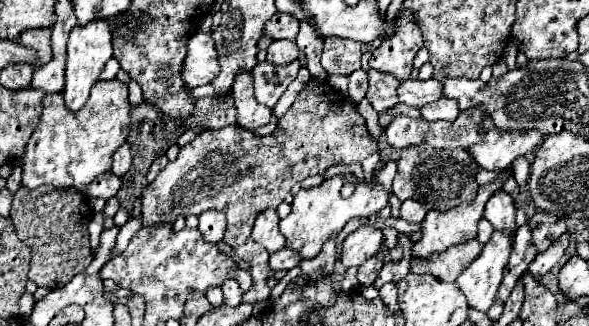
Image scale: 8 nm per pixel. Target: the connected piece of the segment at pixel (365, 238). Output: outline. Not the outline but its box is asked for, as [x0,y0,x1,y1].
[341,227,383,267]

